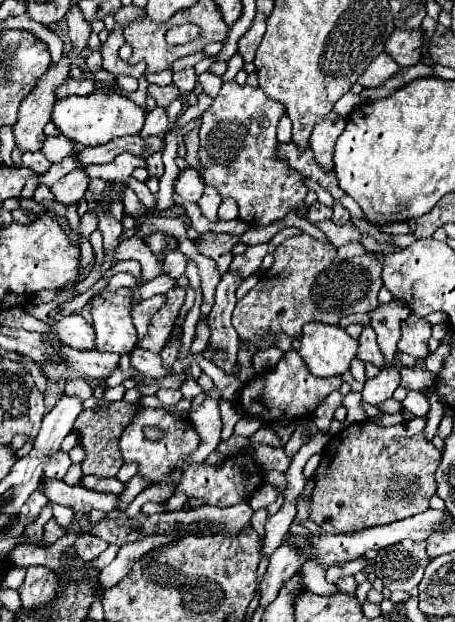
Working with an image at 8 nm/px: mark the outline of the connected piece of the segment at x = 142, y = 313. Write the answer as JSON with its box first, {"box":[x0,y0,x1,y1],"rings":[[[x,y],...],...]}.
{"box":[132,295,166,341],"rings":[[[154,295],[154,297],[144,299],[140,303],[132,303],[132,323],[136,327],[140,341],[148,335],[148,323],[150,323],[152,315],[164,305],[164,301],[166,301],[164,295]]]}

